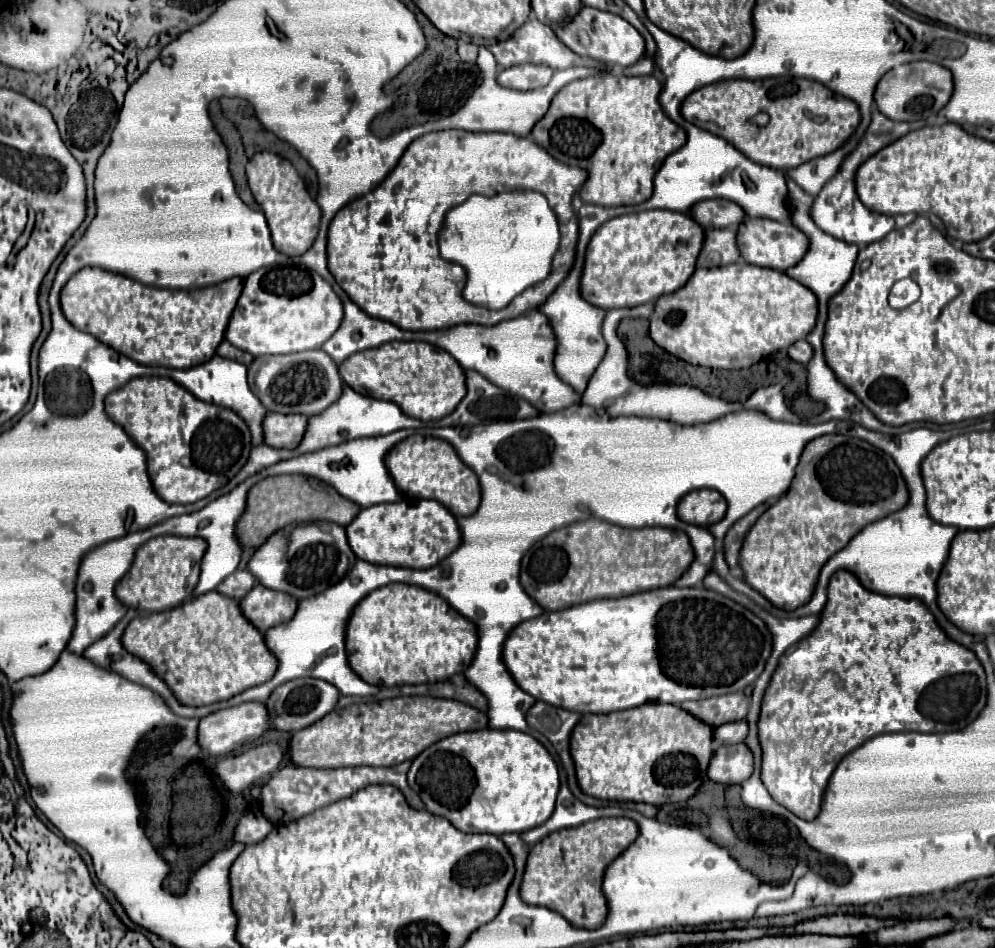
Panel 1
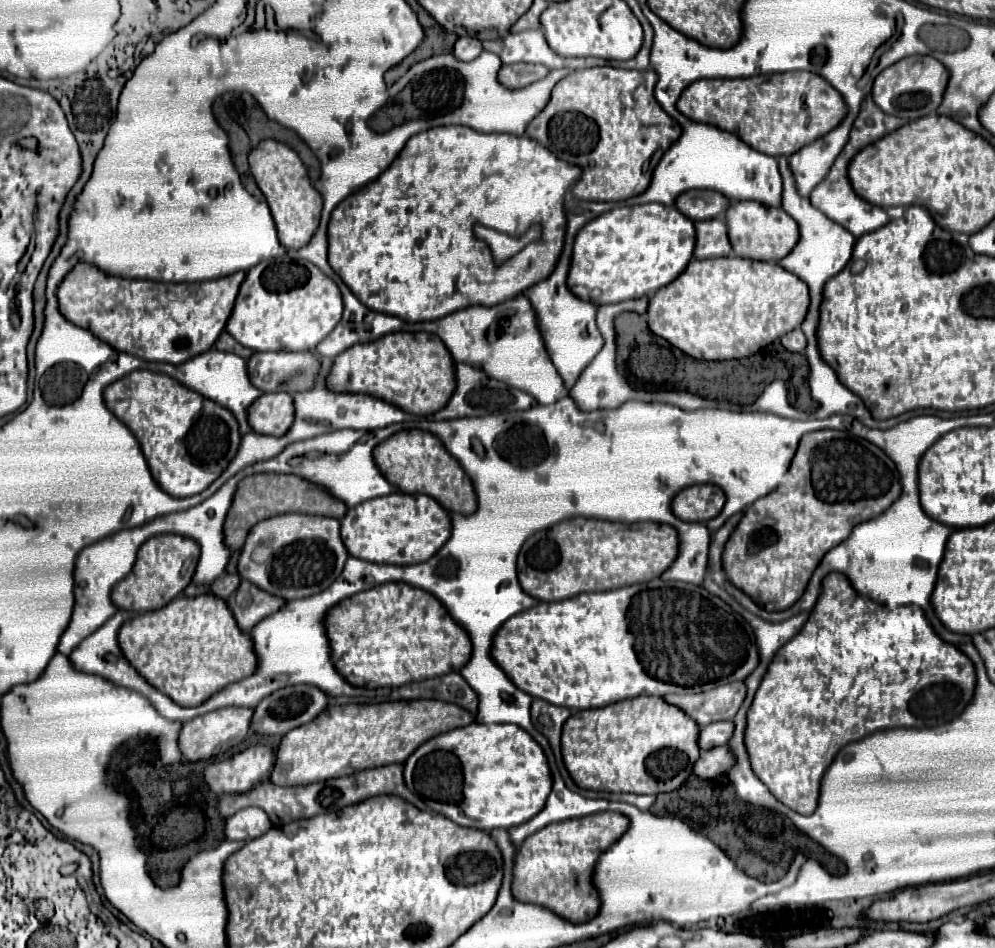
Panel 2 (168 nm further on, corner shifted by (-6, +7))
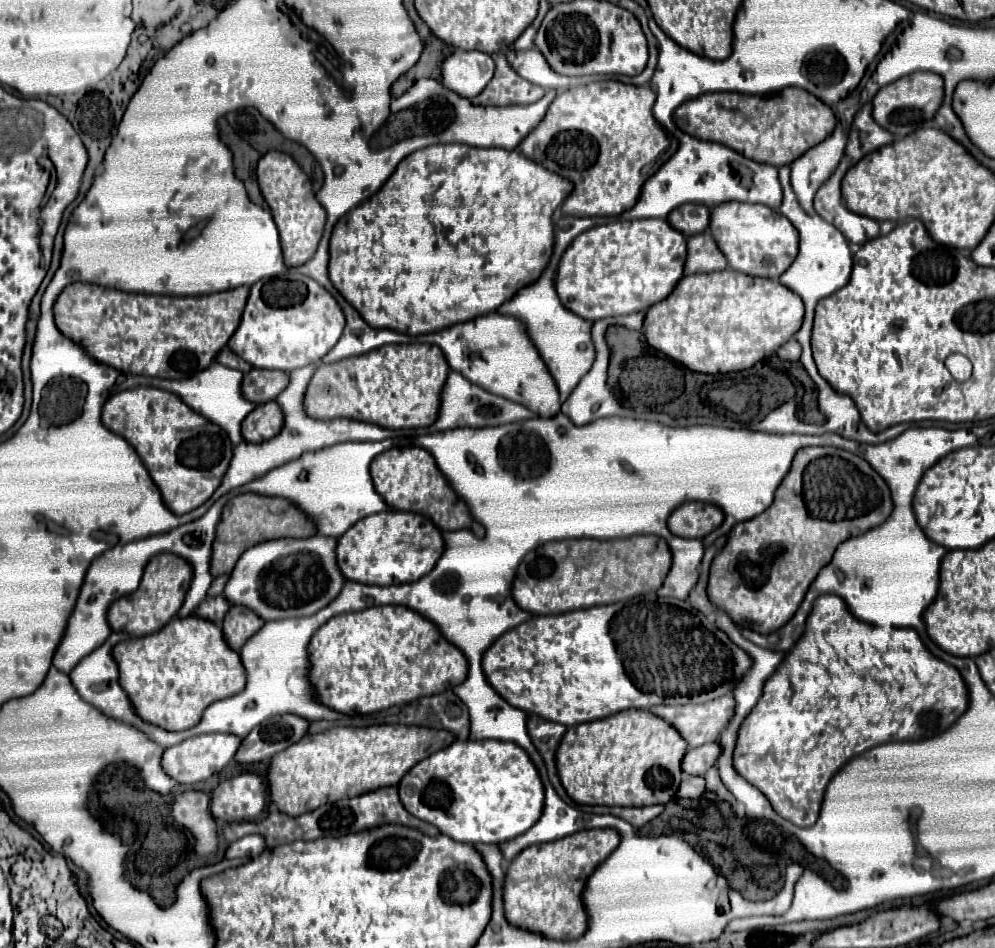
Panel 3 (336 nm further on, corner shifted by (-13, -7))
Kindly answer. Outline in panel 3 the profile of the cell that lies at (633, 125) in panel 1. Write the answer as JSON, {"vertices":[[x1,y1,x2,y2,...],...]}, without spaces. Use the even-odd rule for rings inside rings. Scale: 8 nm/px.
{"vertices":[[601,80,585,86,575,86,555,96,541,124,533,128,533,132,529,132,525,140,521,140,519,150,525,158,573,182,573,192,561,206,563,214,619,216,635,206,645,180,651,178,661,168,661,164,665,164,677,150,677,140,667,134,653,118,653,104,655,92,649,86,631,86,617,80]]}

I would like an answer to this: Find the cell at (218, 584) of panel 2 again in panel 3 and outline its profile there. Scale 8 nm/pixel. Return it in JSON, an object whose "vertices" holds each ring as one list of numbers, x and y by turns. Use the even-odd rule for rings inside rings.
{"vertices":[[215,596,215,598,205,598,197,610,193,612,197,618,205,618,205,620,211,620,213,624,221,626,223,622,223,616,227,614,229,610,229,602,223,598,223,596]]}

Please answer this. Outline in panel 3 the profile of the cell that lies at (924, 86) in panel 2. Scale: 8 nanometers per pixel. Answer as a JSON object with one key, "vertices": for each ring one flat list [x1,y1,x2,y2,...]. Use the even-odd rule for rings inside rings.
{"vertices":[[913,72,887,86,883,86,873,98,873,118,875,122,891,132,895,138,903,138,919,128,935,126,933,116,943,100,943,80,933,72]]}

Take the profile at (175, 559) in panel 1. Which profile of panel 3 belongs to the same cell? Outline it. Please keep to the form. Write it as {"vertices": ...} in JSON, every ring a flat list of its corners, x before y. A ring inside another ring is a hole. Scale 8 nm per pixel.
{"vertices":[[157,554,145,566,145,574,139,588,133,594,115,600,109,606,107,620,111,630,127,632,129,636,147,636,161,630,181,608,191,578,193,578,193,568,189,568,189,562,185,562,175,554]]}

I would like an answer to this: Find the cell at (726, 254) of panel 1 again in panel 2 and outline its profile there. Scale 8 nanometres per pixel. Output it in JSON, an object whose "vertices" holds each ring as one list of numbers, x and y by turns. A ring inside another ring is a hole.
{"vertices":[[724,218,694,222,694,226,696,226,694,258,698,260,718,258,718,256,728,256,732,252]]}

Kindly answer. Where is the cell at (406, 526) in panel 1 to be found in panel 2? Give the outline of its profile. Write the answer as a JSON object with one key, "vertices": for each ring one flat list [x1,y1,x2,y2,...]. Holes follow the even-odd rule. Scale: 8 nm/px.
{"vertices":[[394,492,366,500,342,518,342,540,350,556,378,564,418,564,438,552,452,534,450,512,426,494]]}

